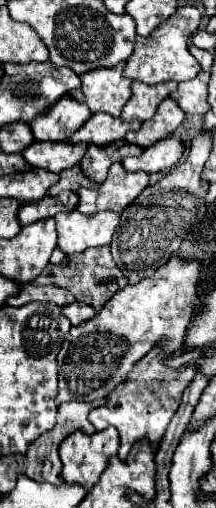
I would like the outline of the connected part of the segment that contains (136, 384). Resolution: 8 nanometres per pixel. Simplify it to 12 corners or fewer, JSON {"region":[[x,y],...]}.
{"region":[[156,347],[88,419],[114,425],[118,457],[158,445],[196,369],[166,367]]}

